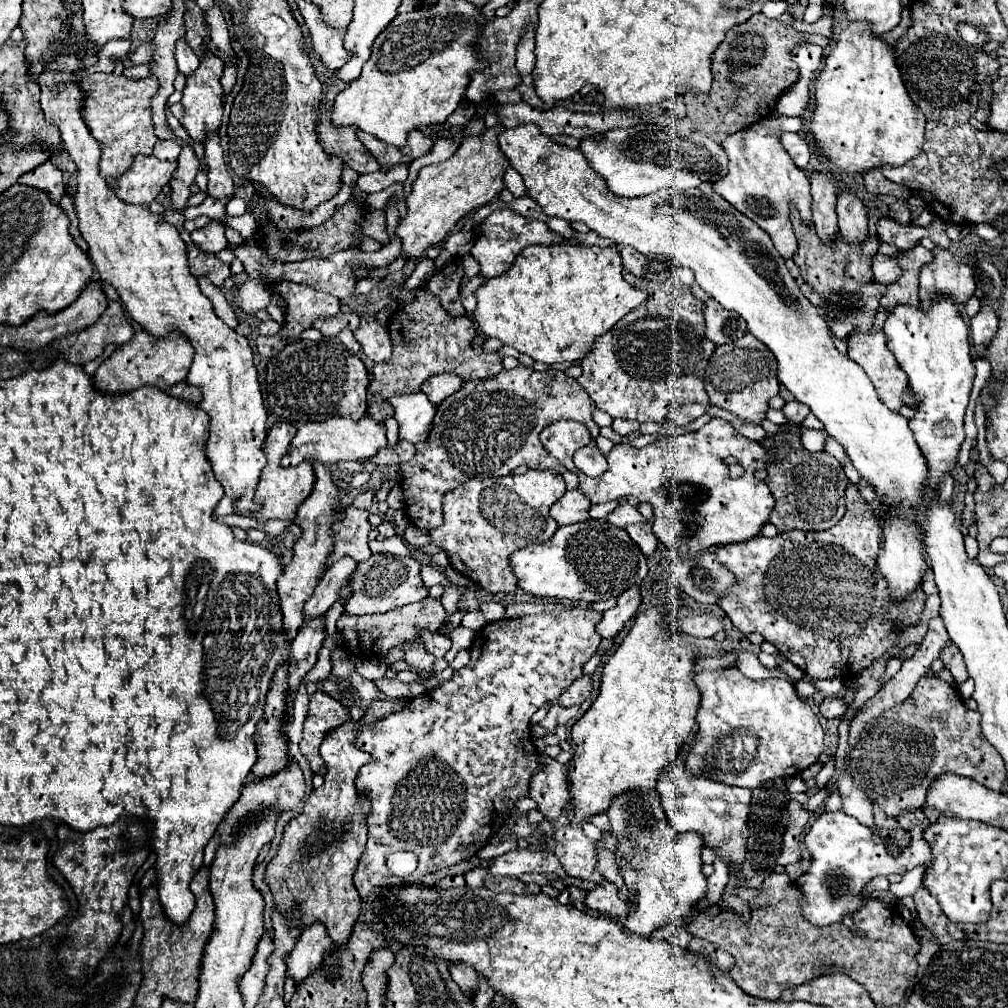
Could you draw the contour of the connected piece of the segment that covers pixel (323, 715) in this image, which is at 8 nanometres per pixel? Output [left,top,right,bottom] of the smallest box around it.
[299,691,349,775]

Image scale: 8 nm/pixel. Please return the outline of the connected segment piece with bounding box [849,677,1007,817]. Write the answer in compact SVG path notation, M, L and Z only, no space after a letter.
M921 677L909 699L881 713L867 725L849 755L853 779L889 817L921 809L929 785L945 773L963 775L993 791L1001 791L1007 771L997 749L985 741L979 721L979 712L963 705L953 685L947 685L939 677Z

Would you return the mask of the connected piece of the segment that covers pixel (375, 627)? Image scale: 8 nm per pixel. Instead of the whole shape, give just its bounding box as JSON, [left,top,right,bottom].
[337,597,445,675]

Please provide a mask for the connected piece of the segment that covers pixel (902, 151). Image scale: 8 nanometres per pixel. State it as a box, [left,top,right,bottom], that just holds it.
[809,23,925,175]

